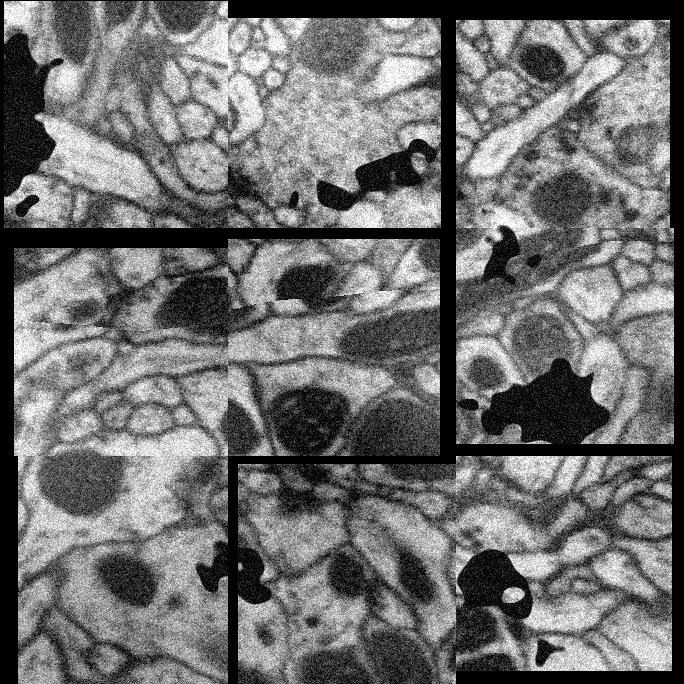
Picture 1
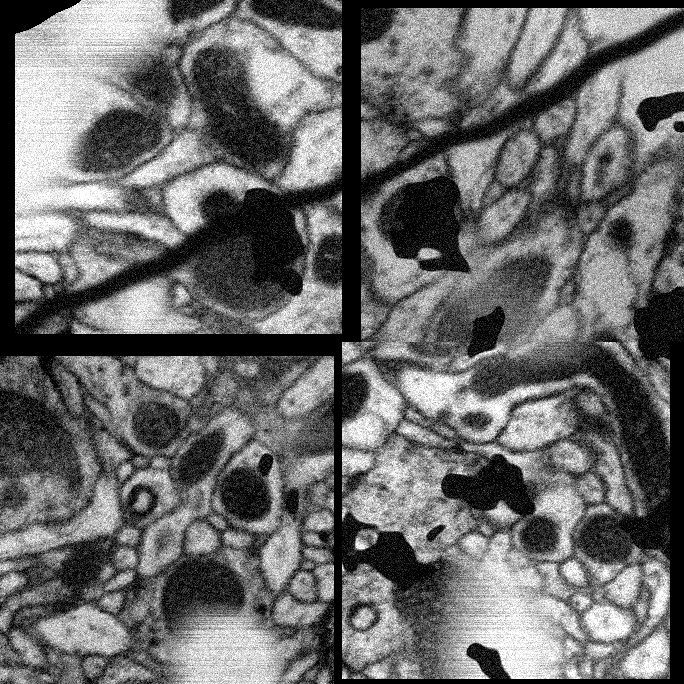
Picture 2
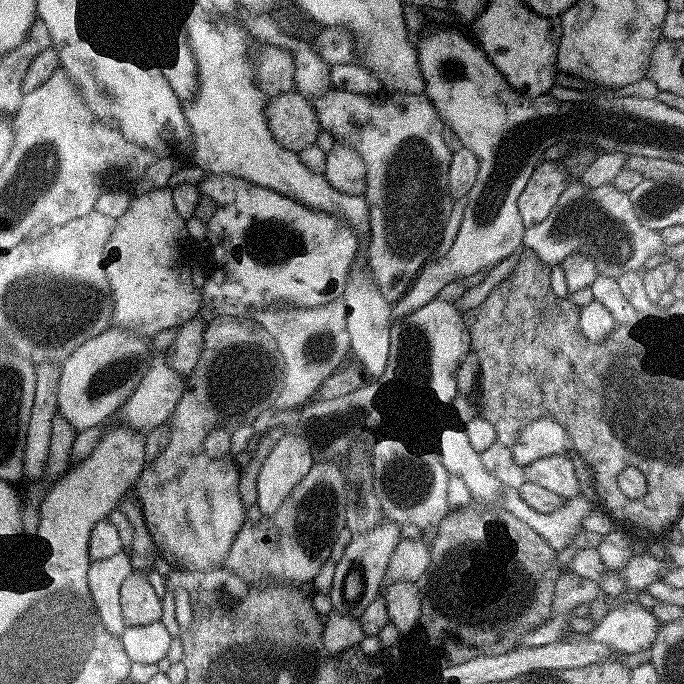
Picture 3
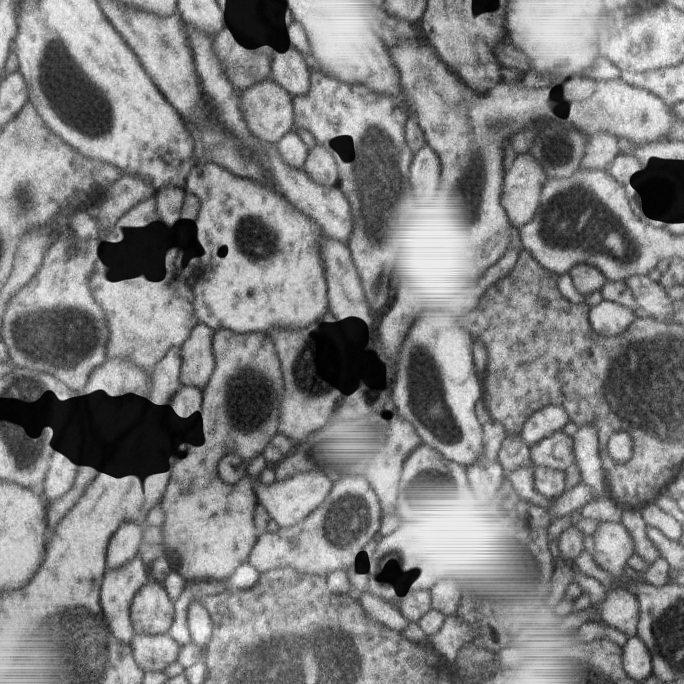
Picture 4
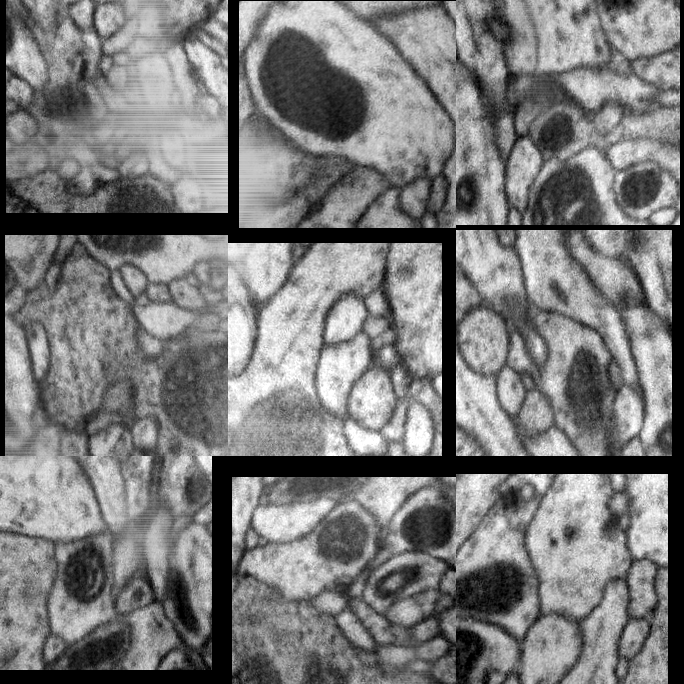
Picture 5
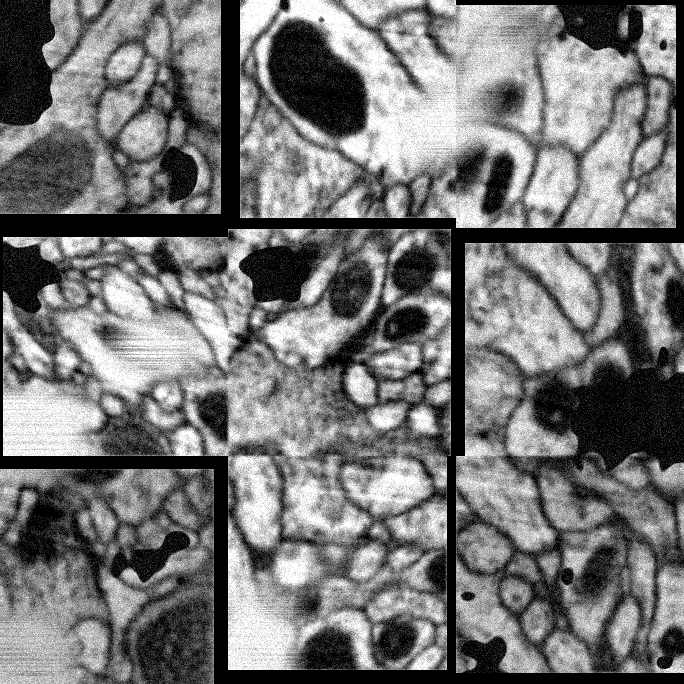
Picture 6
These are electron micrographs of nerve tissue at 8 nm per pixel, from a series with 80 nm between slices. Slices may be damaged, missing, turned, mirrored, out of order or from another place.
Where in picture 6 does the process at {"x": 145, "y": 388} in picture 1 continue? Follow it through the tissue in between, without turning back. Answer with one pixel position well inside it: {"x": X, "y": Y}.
{"x": 538, "y": 620}

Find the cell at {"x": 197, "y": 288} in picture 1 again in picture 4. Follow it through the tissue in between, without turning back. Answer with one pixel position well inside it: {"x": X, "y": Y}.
{"x": 366, "y": 131}

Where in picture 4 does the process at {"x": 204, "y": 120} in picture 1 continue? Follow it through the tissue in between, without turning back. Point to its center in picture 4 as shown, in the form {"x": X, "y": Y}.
{"x": 602, "y": 150}

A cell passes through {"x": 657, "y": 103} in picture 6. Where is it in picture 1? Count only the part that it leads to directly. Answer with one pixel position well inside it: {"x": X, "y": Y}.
{"x": 436, "y": 503}

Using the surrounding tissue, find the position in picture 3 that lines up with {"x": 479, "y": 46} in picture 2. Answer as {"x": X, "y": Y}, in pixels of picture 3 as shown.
{"x": 123, "y": 87}

